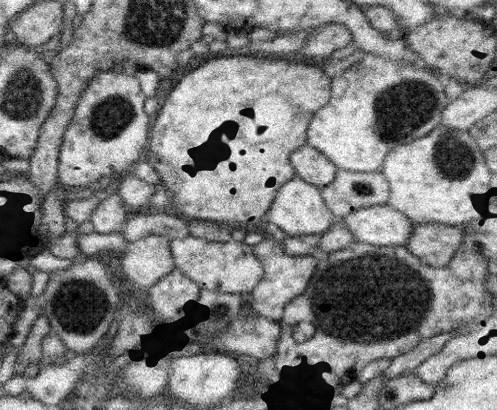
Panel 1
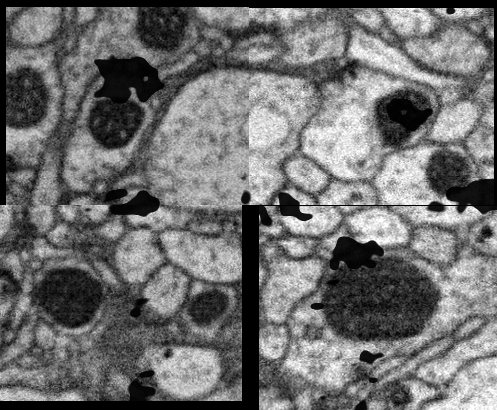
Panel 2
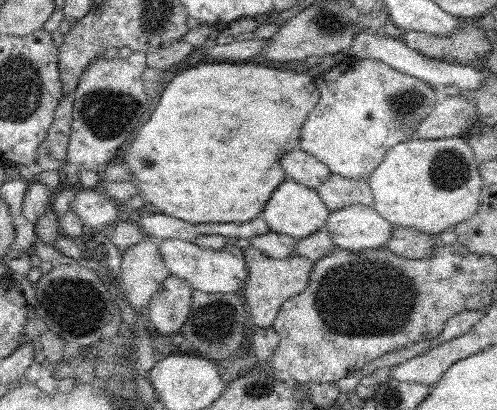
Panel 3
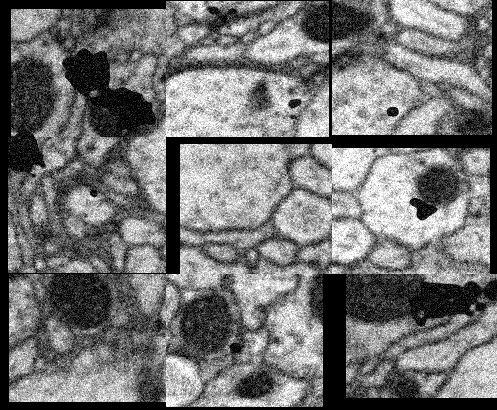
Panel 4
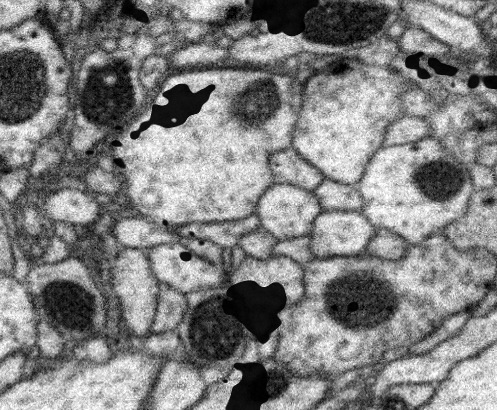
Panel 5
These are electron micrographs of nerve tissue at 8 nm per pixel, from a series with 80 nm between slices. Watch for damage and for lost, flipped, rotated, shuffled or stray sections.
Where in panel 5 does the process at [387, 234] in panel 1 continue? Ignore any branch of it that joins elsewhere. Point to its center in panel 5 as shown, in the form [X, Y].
[335, 234]

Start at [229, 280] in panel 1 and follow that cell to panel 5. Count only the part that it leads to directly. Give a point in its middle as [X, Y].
[171, 263]

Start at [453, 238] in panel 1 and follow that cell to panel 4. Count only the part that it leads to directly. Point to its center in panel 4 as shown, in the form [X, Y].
[388, 255]

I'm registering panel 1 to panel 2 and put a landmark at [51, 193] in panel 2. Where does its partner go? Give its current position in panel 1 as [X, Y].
[46, 187]

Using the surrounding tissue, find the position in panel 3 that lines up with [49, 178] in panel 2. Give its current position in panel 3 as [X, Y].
[44, 172]

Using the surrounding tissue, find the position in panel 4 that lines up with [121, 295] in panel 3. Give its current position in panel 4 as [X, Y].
[130, 287]

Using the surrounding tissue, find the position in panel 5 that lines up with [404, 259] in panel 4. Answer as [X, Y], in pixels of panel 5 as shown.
[411, 248]

